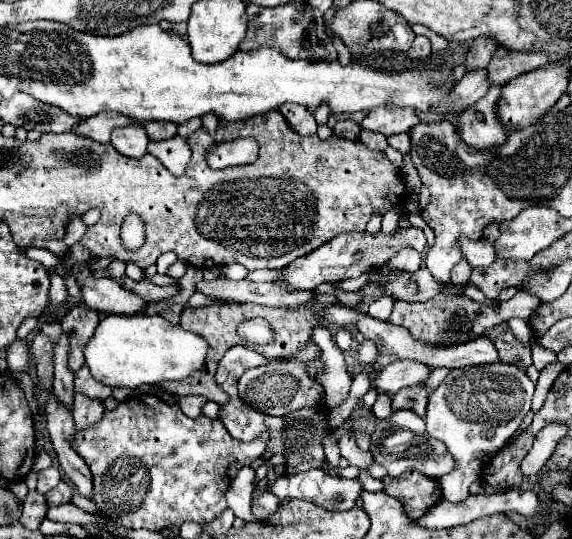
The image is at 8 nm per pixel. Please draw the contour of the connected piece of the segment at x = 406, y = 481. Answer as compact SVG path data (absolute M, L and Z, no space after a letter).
M406 471L400 477L384 477L384 491L404 503L410 519L420 519L428 509L432 509L440 499L442 491L438 481L426 477L418 471Z

